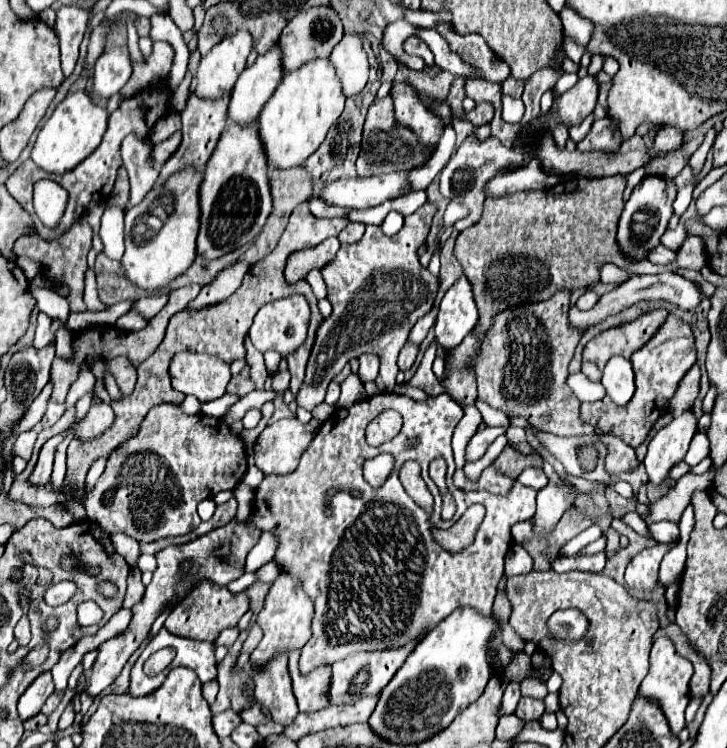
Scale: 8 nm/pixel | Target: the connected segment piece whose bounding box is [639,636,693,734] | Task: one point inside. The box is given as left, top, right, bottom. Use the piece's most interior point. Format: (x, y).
(667, 682)

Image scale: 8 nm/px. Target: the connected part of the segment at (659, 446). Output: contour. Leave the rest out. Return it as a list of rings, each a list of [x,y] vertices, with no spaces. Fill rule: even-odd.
[[[685,410],[685,414],[675,416],[653,436],[643,460],[651,484],[661,484],[669,470],[683,460],[695,432],[697,418],[693,416],[693,410]]]

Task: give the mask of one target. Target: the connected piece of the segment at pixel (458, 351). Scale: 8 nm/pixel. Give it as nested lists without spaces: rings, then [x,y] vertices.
[[[625,176],[613,178],[571,178],[559,182],[549,190],[529,190],[519,194],[505,194],[503,198],[487,198],[479,224],[459,234],[455,256],[473,284],[475,302],[479,308],[479,322],[473,332],[453,350],[447,364],[447,380],[443,386],[449,394],[465,404],[475,404],[477,388],[475,374],[469,368],[471,358],[479,350],[479,334],[491,328],[491,318],[511,306],[533,304],[549,300],[555,292],[571,288],[587,288],[599,282],[599,268],[607,262],[623,268],[629,274],[657,274],[663,270],[701,270],[707,264],[703,240],[687,236],[677,250],[675,262],[655,266],[649,260],[627,262],[619,254],[615,242],[617,222],[623,212]]]

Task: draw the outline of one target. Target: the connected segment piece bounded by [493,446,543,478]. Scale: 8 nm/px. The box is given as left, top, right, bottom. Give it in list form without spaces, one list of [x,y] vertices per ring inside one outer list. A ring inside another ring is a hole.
[[[507,446],[505,450],[503,450],[503,454],[493,462],[493,466],[497,468],[497,470],[501,470],[505,476],[509,476],[509,478],[517,478],[521,472],[523,472],[523,468],[529,468],[529,466],[537,466],[537,468],[541,468],[541,464],[543,464],[543,458],[537,454],[537,452],[533,452],[533,454],[529,454],[529,456],[521,456],[521,454],[517,454],[511,446]]]

